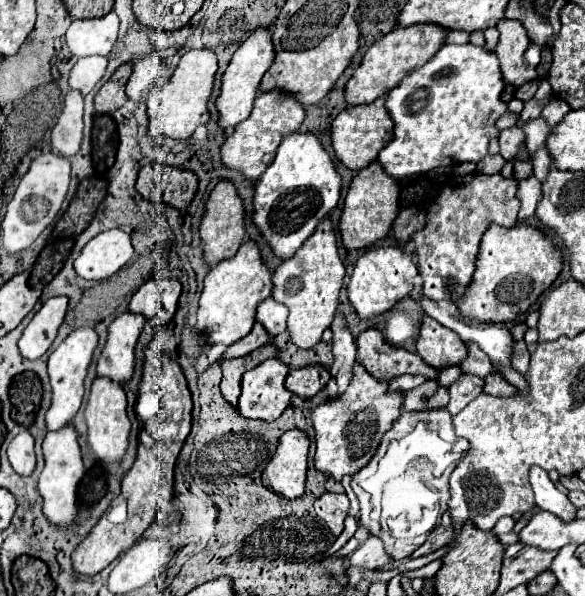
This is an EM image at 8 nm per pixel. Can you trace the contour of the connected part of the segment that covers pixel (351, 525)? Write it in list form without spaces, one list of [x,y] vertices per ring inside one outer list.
[[[348,515],[346,521],[344,521],[344,531],[342,531],[342,535],[336,539],[336,543],[328,549],[326,555],[334,555],[336,551],[340,551],[340,547],[344,547],[344,545],[350,541],[350,537],[356,533],[356,529],[358,529],[358,519],[352,517],[352,515]]]

